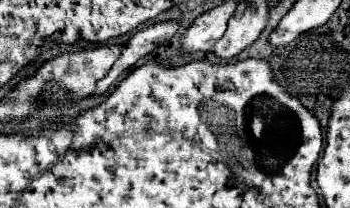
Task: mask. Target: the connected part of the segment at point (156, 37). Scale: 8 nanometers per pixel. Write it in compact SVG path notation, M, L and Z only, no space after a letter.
M165 20L159 24L153 24L145 30L139 30L137 34L131 36L131 40L125 44L119 60L113 64L113 68L109 70L109 74L99 80L95 94L103 94L107 92L107 88L129 68L133 68L141 58L145 58L147 54L151 54L157 46L161 46L163 42L167 42L169 38L173 38L179 32L179 22L175 20Z

